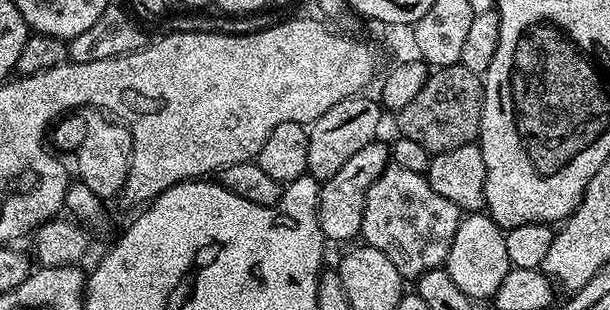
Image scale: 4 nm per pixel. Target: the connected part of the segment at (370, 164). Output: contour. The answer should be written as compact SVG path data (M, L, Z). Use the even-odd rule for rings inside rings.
M374 141L358 149L358 153L354 153L354 157L350 157L350 161L346 161L346 165L342 165L338 173L334 173L334 177L323 180L320 188L318 221L325 240L332 242L333 239L336 243L344 243L347 239L360 235L366 193L370 193L370 187L374 185L374 181L378 181L378 177L387 169L390 162L389 144L380 142Z

